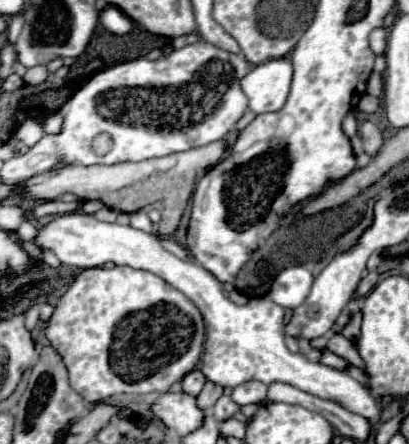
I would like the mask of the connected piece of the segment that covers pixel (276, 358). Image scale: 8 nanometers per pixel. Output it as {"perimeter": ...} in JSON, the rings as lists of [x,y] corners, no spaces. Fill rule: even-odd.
{"perimeter":[[[68,212],[46,224],[38,238],[34,240],[40,248],[50,248],[58,256],[62,264],[76,268],[100,268],[106,262],[116,266],[130,266],[136,270],[148,270],[174,288],[178,288],[184,296],[188,296],[196,308],[202,312],[206,322],[206,344],[202,358],[202,372],[208,380],[220,386],[238,386],[248,380],[260,380],[270,384],[274,380],[288,382],[308,394],[340,404],[342,408],[364,416],[370,422],[378,422],[384,406],[364,388],[358,380],[348,376],[346,372],[328,368],[320,362],[312,362],[302,354],[294,354],[286,348],[282,338],[282,316],[284,308],[274,304],[268,296],[252,298],[250,304],[238,306],[228,300],[222,290],[222,284],[210,276],[200,264],[192,260],[180,260],[172,252],[168,252],[156,234],[146,234],[142,230],[134,230],[122,224],[98,222],[94,216],[84,212]]]}

